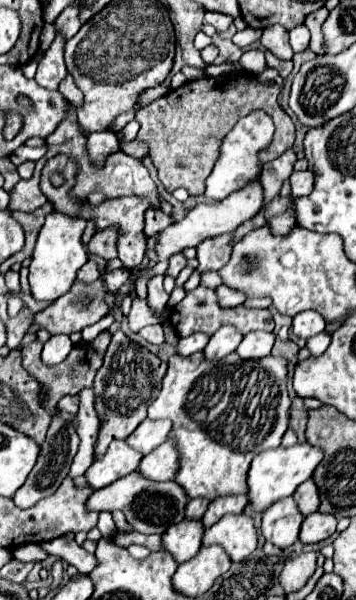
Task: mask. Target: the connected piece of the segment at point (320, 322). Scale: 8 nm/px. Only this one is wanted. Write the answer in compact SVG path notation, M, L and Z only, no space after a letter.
M301 311L293 317L293 333L301 339L309 339L325 331L325 319L317 311Z

